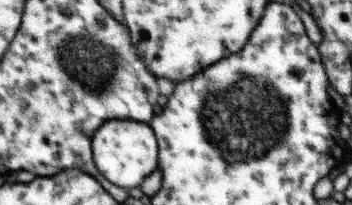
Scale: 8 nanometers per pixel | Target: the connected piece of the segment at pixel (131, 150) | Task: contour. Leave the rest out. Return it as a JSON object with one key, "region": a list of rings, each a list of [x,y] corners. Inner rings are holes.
{"region":[[[129,120],[105,122],[91,140],[91,151],[101,175],[122,188],[140,187],[142,181],[158,166],[158,143],[147,123]]]}

